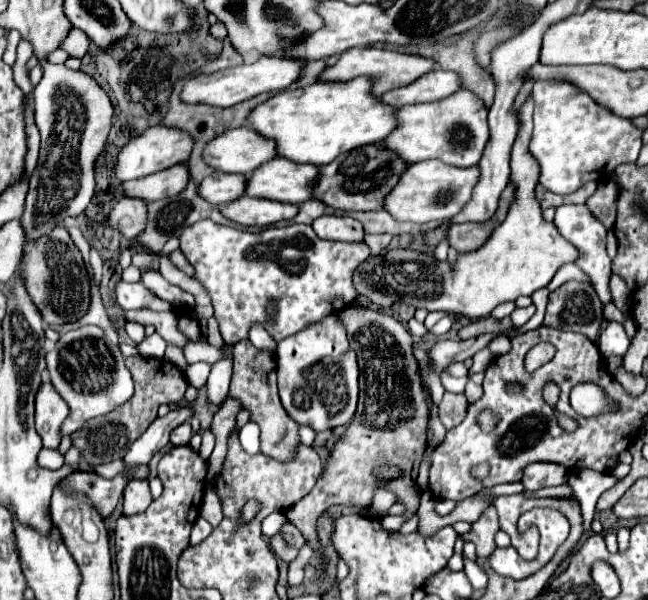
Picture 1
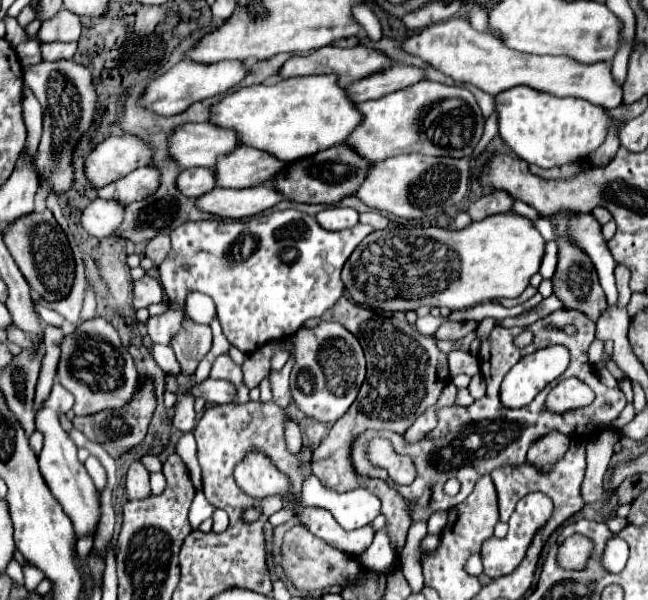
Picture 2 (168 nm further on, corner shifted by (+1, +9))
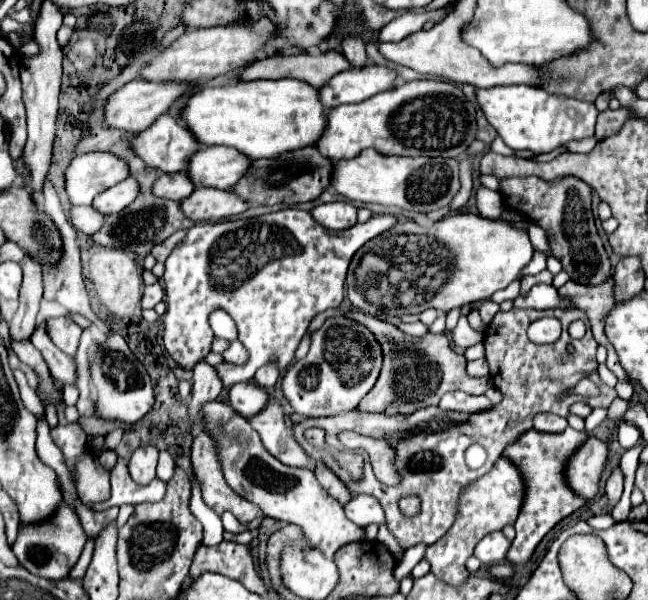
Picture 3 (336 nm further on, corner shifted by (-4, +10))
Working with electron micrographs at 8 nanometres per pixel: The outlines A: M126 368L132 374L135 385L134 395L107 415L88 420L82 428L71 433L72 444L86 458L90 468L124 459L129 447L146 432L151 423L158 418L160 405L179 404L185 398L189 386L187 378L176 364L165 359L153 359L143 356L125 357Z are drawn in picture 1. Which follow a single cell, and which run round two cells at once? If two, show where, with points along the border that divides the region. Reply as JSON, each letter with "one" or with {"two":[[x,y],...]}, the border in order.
{"A":"one"}

